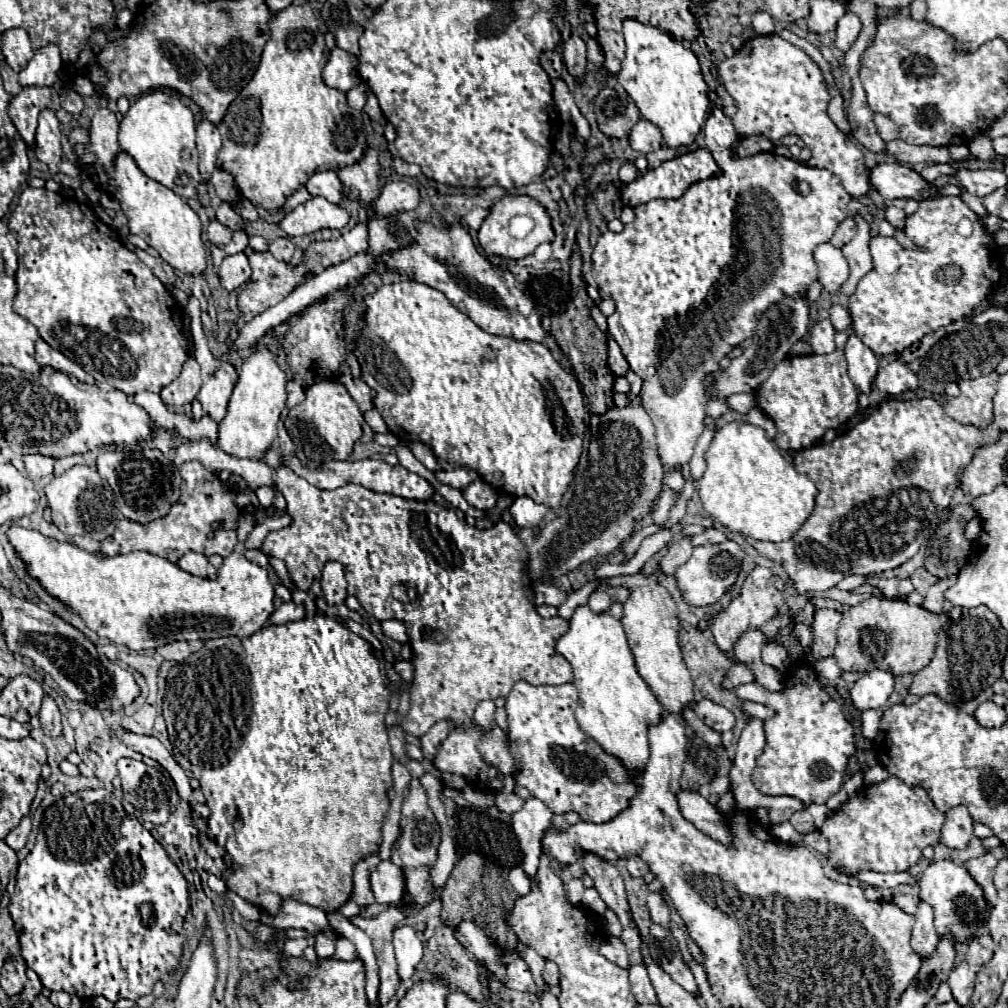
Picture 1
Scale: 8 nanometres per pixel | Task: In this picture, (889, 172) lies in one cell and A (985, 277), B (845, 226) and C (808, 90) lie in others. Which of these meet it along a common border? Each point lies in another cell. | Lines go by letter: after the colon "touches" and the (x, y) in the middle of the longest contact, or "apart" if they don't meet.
A: touches (928, 197)
B: apart
C: touches (870, 181)

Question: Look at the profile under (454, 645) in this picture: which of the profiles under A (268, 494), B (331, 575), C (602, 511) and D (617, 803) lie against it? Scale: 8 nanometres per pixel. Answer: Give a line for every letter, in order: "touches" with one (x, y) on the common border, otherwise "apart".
A: touches (266, 486)
B: touches (343, 572)
C: touches (528, 567)
D: touches (535, 684)

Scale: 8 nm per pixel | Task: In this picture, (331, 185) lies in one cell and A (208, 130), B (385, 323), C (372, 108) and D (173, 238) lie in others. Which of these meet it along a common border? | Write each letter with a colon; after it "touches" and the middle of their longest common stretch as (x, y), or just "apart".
A: apart
B: apart
C: apart
D: apart

